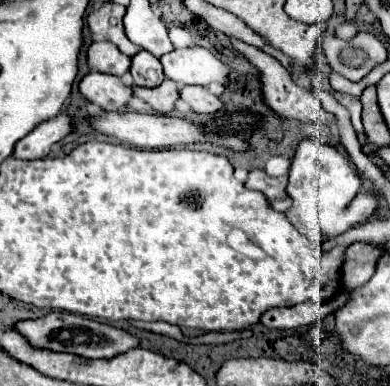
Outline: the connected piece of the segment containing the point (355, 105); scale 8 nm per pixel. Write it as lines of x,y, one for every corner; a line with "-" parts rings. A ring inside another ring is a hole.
353,99
347,107
347,111
351,113
351,121
353,121
353,127
356,132
364,132
362,119
361,119
361,101
359,99

